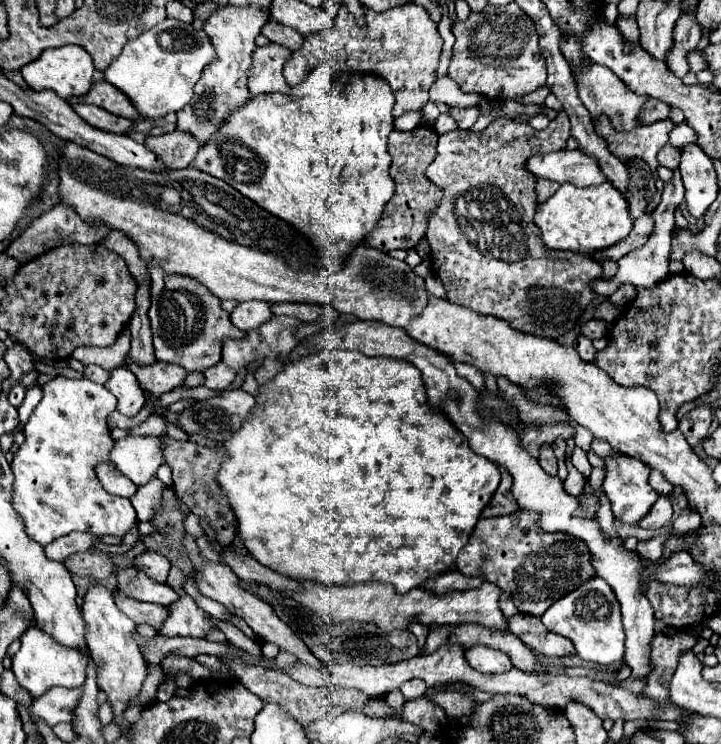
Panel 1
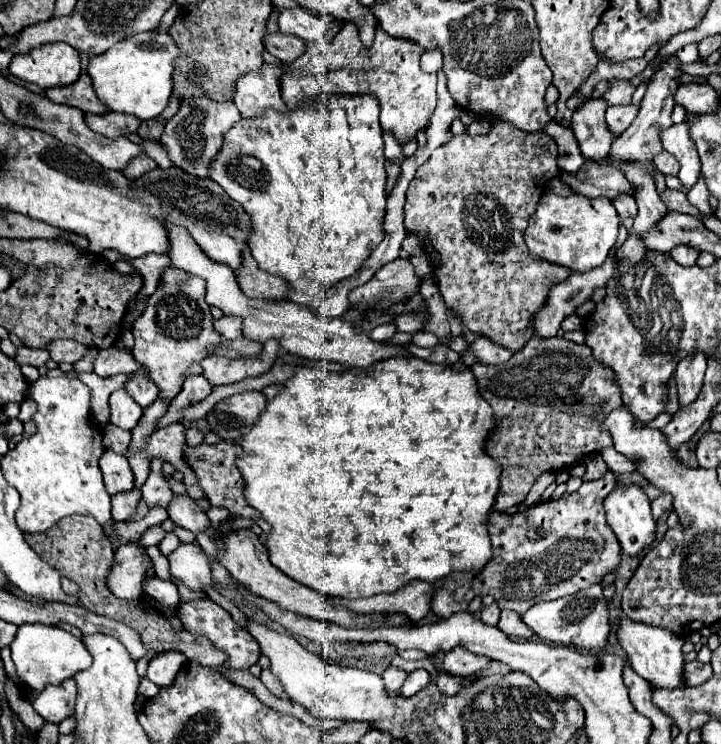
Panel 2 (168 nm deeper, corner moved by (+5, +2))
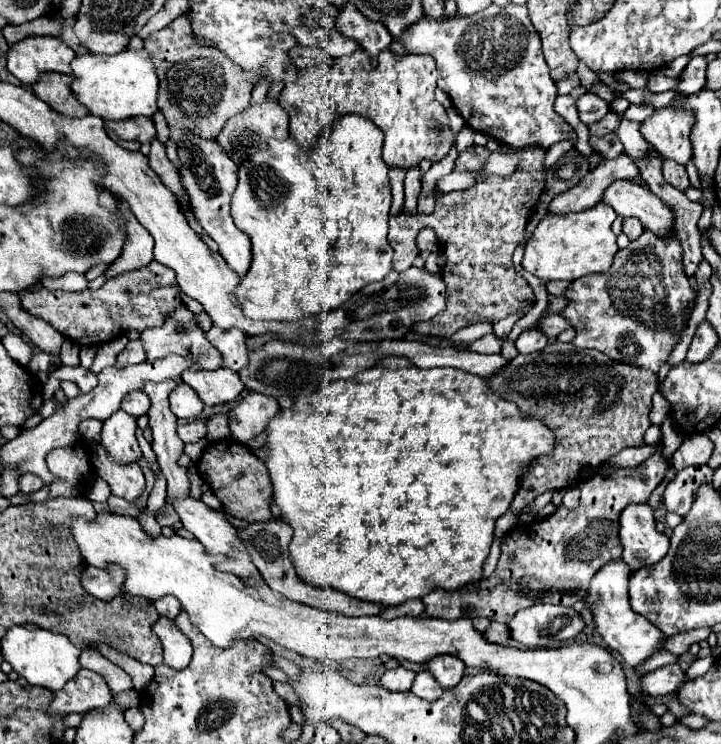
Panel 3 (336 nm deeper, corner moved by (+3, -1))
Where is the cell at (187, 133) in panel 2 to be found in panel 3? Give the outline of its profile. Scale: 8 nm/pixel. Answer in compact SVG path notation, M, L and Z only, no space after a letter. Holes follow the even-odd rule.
M191 134L179 146L179 158L183 162L183 166L181 166L183 186L185 186L187 194L191 196L191 206L195 210L195 216L199 218L199 224L219 244L219 254L225 258L225 262L239 276L245 276L251 266L251 242L235 226L235 222L231 218L231 196L237 186L235 162L221 150L221 146L215 140L203 140L203 138L197 138L195 134Z

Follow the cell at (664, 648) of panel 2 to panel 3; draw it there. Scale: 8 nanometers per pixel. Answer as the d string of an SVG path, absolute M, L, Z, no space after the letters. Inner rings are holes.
M623 560L607 562L607 566L603 566L603 570L599 570L599 574L595 574L595 578L589 582L585 606L591 610L595 630L601 634L605 644L609 648L617 650L623 656L625 664L637 666L639 662L647 660L651 654L661 650L665 636L659 632L659 628L655 628L651 622L647 622L647 618L643 618L641 614L635 614L631 610L629 590L627 590L629 576L631 576L631 568Z

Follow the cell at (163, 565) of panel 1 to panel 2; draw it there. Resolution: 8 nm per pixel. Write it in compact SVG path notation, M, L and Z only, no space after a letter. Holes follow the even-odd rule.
M135 543L121 545L115 551L113 571L107 579L111 593L127 601L140 600L143 597L143 579L151 567L153 561L149 559L145 547L139 547Z

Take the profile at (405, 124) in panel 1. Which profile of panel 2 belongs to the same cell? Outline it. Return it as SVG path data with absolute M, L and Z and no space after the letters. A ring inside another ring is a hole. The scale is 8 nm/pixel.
M383 131L383 141L385 141L385 157L391 159L391 161L395 159L397 163L401 163L405 157L403 157L403 147L401 147L401 143L397 141L395 133Z

